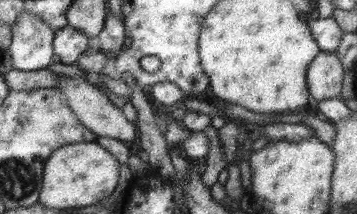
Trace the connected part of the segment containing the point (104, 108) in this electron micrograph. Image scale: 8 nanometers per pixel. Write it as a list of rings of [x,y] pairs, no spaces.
[[[67,76],[60,81],[57,89],[65,95],[65,101],[68,101],[68,106],[75,113],[76,117],[79,118],[81,125],[90,129],[96,136],[111,137],[128,145],[138,135],[134,123],[131,123],[124,116],[121,108],[117,108],[111,102],[111,98],[107,97],[107,94],[99,90],[97,86],[93,86],[88,80]]]

